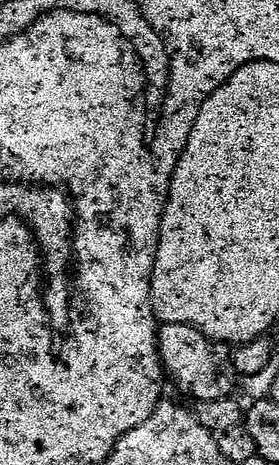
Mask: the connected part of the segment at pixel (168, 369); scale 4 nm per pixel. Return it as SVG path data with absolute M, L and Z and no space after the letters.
M160 323L157 328L159 359L163 362L164 373L195 402L222 400L232 395L231 387L236 387L237 376L230 363L222 364L212 348L213 342L201 330L188 324Z

